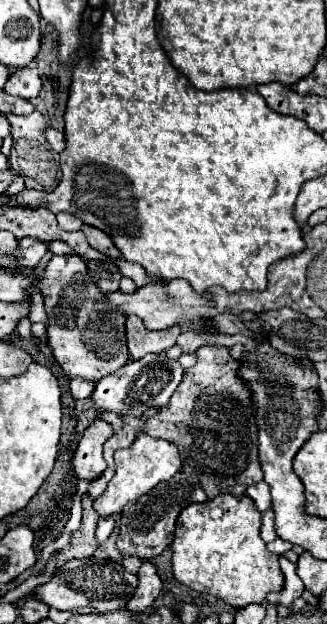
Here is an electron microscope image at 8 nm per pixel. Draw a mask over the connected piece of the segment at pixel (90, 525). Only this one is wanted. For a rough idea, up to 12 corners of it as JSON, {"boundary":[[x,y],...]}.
{"boundary":[[82,498],[82,524],[58,564],[90,558],[98,550],[98,514],[92,500]]}

